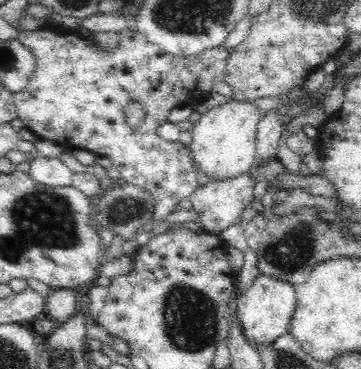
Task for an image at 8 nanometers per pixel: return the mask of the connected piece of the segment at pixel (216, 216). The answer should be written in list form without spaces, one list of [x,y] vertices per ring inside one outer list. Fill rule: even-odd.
[[[250,171],[231,179],[220,181],[209,181],[202,186],[196,187],[191,194],[191,202],[194,212],[196,212],[200,222],[202,222],[203,231],[219,235],[228,226],[241,222],[242,212],[246,206],[249,206],[254,197],[254,177]]]

